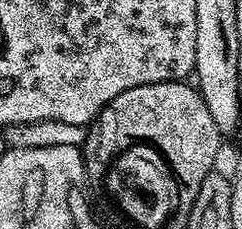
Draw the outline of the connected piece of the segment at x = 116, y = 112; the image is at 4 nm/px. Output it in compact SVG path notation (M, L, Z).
M185 80L175 82L156 82L143 84L139 88L127 88L115 100L106 104L97 115L87 134L88 141L83 147L85 156L85 176L90 183L102 181L103 158L101 150L116 152L130 146L133 140L148 140L157 142L169 155L169 160L176 166L178 177L189 195L185 203L195 204L194 195L199 190L199 184L214 173L217 153L221 150L223 135L221 129L211 120L211 112L207 112L207 104L203 104L201 94L196 85Z

